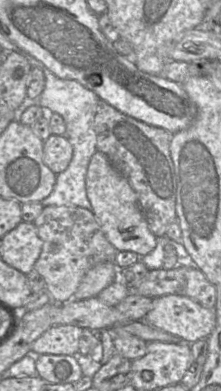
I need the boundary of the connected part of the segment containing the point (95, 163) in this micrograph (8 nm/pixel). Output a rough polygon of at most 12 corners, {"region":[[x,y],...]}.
{"region":[[98,150],[86,192],[118,252],[143,257],[158,238],[128,180]]}

